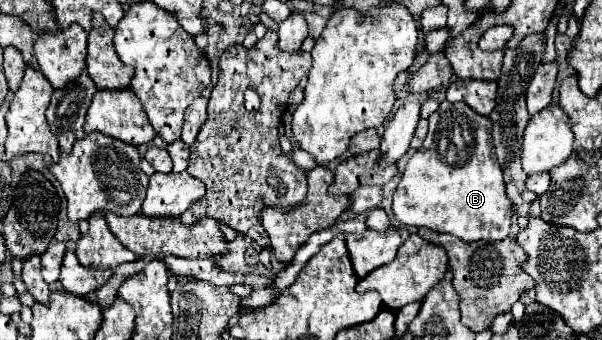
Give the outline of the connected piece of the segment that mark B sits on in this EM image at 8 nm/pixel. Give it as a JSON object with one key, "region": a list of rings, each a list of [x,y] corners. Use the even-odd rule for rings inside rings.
{"region":[[[441,102],[439,110],[429,116],[429,134],[423,146],[409,158],[405,172],[401,174],[399,186],[393,194],[393,216],[401,226],[427,226],[437,232],[453,234],[461,240],[503,240],[509,234],[511,226],[511,200],[505,196],[505,182],[499,162],[495,160],[491,144],[491,120],[471,112],[463,102]],[[455,146],[455,154],[449,154],[447,148]]]}

